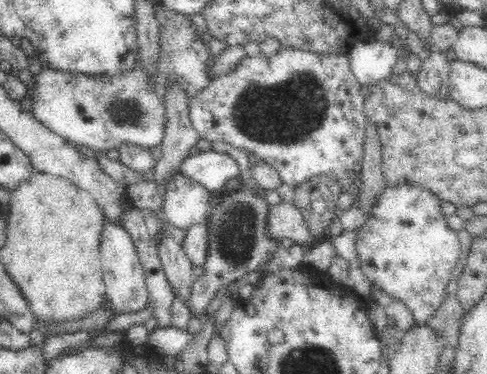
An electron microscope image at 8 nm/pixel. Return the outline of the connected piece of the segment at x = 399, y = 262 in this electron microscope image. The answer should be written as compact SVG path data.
M384 181L383 184L385 187L371 203L369 213L364 213L367 217L365 223L354 231L359 267L372 286L401 301L413 313L416 324L425 324L431 316L435 316L437 309L448 297L445 289L447 283L453 279L451 274L455 272L461 255L459 238L455 231L449 229L447 216L441 214L443 201L436 193L412 182L388 185Z

